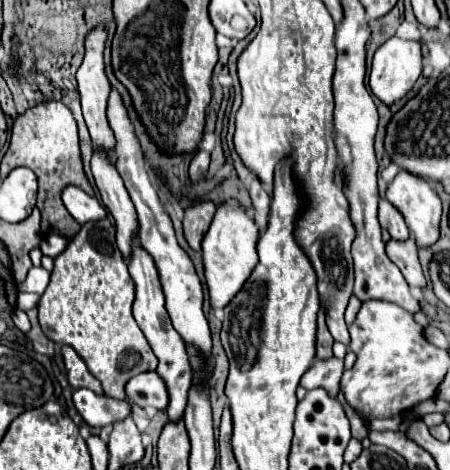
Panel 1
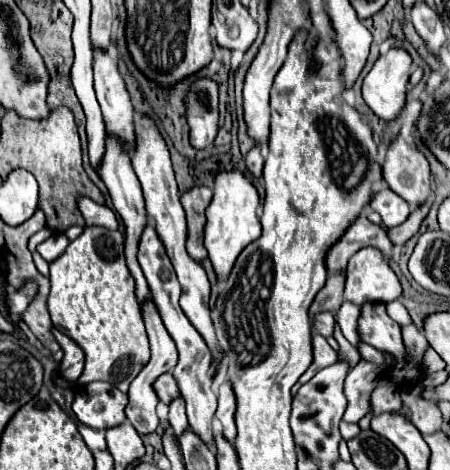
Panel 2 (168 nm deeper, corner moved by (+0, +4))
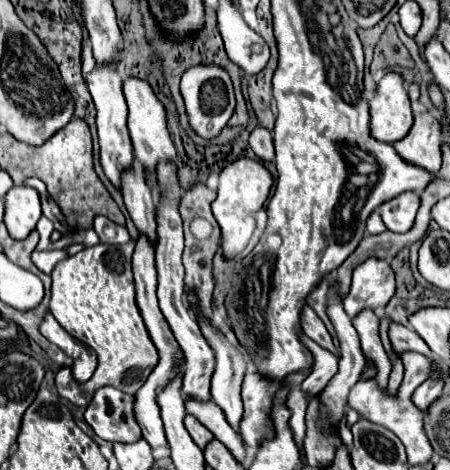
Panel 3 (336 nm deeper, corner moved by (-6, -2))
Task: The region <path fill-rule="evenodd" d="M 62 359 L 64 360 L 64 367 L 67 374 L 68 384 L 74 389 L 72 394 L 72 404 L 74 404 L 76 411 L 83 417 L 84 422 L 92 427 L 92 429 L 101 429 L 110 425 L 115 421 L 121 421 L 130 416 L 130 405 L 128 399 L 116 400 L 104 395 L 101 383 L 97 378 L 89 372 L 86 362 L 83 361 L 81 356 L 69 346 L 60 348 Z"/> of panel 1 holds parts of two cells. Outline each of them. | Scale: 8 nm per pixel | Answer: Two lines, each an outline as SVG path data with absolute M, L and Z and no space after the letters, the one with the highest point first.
M69 346L60 348L68 384L74 389L88 388L98 396L104 395L101 383L89 372L86 362Z
M88 388L74 390L72 404L83 417L84 422L92 429L101 429L115 421L130 416L128 399L116 400L109 396L98 396Z

